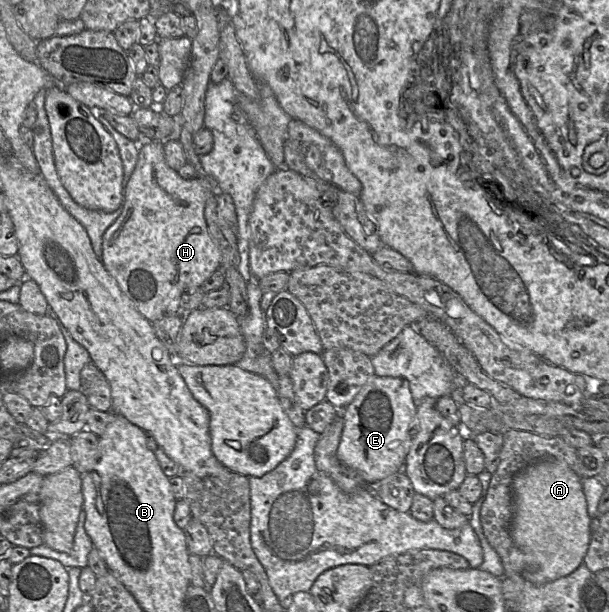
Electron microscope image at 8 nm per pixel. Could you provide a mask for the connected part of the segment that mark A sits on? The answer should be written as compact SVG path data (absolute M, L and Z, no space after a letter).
M548 458L519 471L511 489L514 514L510 535L526 556L522 577L541 585L571 574L583 563L590 542L591 518L581 478L564 461Z

